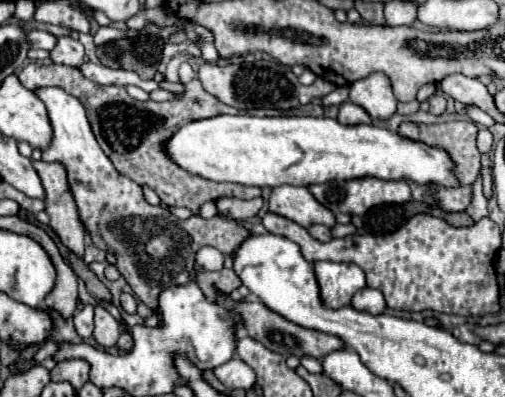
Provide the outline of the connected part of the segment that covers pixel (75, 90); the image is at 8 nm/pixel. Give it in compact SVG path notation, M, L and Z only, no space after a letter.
M31 62L19 72L19 80L29 90L35 90L41 86L59 86L59 88L65 88L75 98L79 98L83 104L105 104L105 118L91 114L91 120L93 120L95 136L97 136L99 144L105 148L107 158L113 162L113 166L117 168L119 174L135 180L141 186L145 184L145 186L153 188L157 192L157 196L161 198L161 202L165 202L167 206L185 206L193 214L197 214L201 204L205 204L209 200L219 200L225 196L251 200L251 198L261 196L259 188L241 186L241 184L225 184L225 182L223 184L207 182L205 178L191 176L185 170L179 170L179 166L175 166L163 154L163 150L161 150L163 138L169 138L175 130L179 130L179 126L199 120L199 118L211 118L217 114L237 114L235 108L229 108L227 104L219 102L215 96L207 94L197 78L193 82L189 82L189 90L183 96L167 100L167 102L153 102L153 100L137 102L125 92L125 88L99 86L99 84L87 80L77 68L63 66L63 64L43 66L39 62Z

